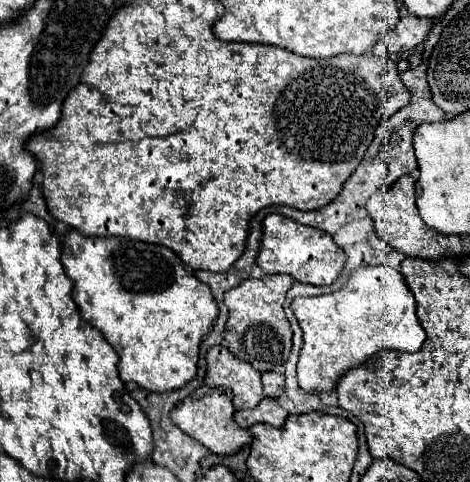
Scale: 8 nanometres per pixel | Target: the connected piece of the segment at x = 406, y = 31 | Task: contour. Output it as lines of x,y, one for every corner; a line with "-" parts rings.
407,15
407,17
401,17
397,27
389,29
381,37
381,41
387,45
389,55
407,53
427,39
429,29
431,29
431,19
419,19
419,17

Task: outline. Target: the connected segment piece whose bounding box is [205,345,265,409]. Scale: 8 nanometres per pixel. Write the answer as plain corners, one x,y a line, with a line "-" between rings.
215,345
207,353
205,383
211,387
221,385
231,389
233,405
237,409
251,409
265,397
261,375
249,363
235,359
223,345

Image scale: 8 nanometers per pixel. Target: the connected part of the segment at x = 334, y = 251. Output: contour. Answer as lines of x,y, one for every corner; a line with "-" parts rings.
267,215
261,225
261,245
257,265
267,273
287,273
295,281
309,285
331,285
345,263
345,253
337,247
329,233
295,223
283,215

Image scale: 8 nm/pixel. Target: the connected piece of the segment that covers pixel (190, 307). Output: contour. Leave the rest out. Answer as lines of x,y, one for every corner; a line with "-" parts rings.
69,229
61,239
61,263
73,279
71,297
81,317
97,327
119,355
121,381
137,383
143,389
165,393
185,387
197,373
201,337
209,331
219,315
219,307
205,283
187,273
183,261
163,245
151,245
123,237
89,237
77,229

